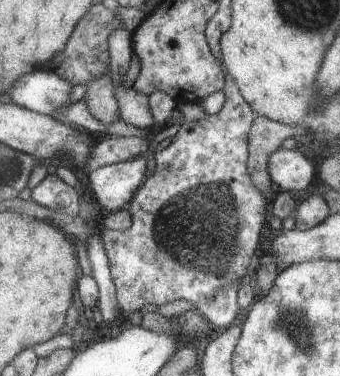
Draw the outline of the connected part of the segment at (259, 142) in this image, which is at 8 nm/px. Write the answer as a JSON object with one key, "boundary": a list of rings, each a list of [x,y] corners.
{"boundary":[[[258,116],[249,129],[249,169],[252,171],[254,185],[270,197],[272,178],[269,176],[269,157],[281,148],[282,141],[293,137],[305,142],[309,132],[298,126],[286,125],[264,116]]]}

